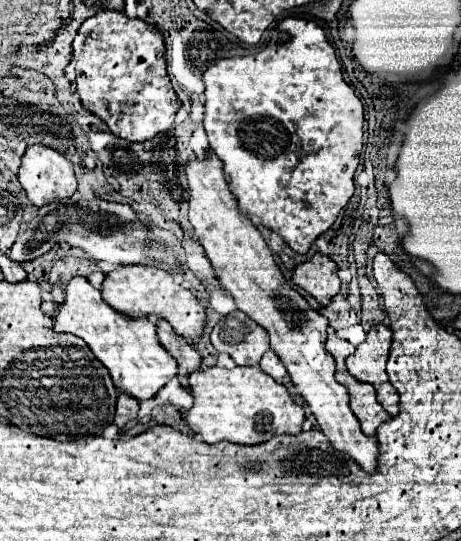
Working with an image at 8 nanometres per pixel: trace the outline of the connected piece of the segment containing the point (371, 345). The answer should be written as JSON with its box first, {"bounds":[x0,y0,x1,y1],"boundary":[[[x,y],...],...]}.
{"bounds":[347,323,399,417],"boundary":[[[383,323],[371,327],[367,339],[355,349],[355,353],[347,359],[347,371],[363,381],[371,383],[377,391],[377,401],[381,407],[395,417],[399,413],[399,393],[389,383],[385,363],[391,349],[391,329]]]}

